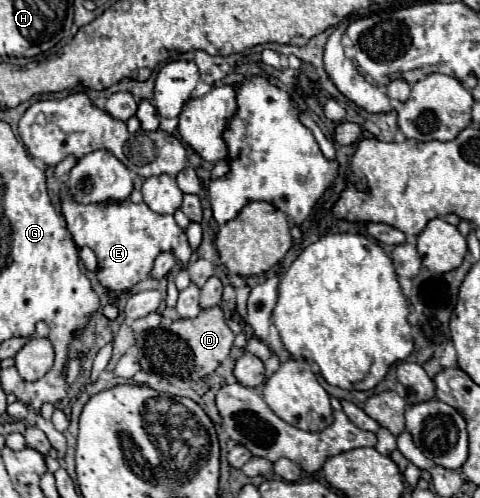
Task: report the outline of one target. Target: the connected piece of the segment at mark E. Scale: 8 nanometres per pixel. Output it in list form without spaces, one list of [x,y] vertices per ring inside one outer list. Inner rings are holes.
[[[76,201],[62,203],[66,227],[78,247],[90,247],[98,257],[98,281],[110,291],[122,291],[138,281],[144,281],[152,261],[162,253],[170,251],[176,257],[176,265],[186,265],[192,249],[186,241],[184,229],[174,221],[174,215],[154,213],[146,203],[112,201],[80,205]],[[142,257],[142,259],[140,259]]]

